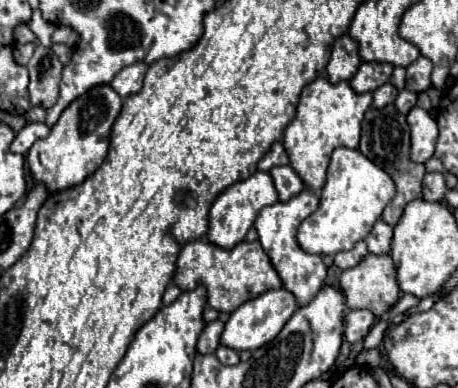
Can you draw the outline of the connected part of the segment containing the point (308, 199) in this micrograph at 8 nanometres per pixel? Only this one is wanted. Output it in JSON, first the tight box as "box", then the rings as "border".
{"box":[255,190,327,306],"border":[[[303,190],[287,202],[277,202],[277,204],[265,206],[255,220],[259,242],[261,242],[263,250],[267,252],[267,256],[271,258],[271,264],[279,272],[283,288],[293,292],[301,306],[307,304],[319,292],[319,288],[323,286],[325,276],[327,276],[327,266],[323,264],[321,256],[307,254],[305,250],[301,250],[301,246],[297,244],[297,238],[295,238],[301,220],[305,220],[305,216],[309,216],[309,212],[315,212],[317,204],[319,204],[319,198],[315,196],[315,192]]]}

